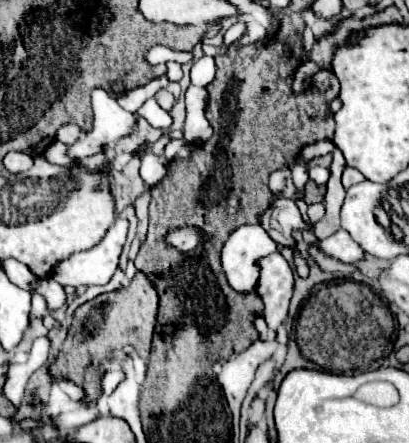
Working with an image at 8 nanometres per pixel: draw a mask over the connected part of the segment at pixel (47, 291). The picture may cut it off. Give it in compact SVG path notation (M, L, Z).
M51 278L39 280L35 284L35 290L45 298L47 310L55 310L55 308L65 306L65 292L63 292L63 288L55 280L51 280Z

